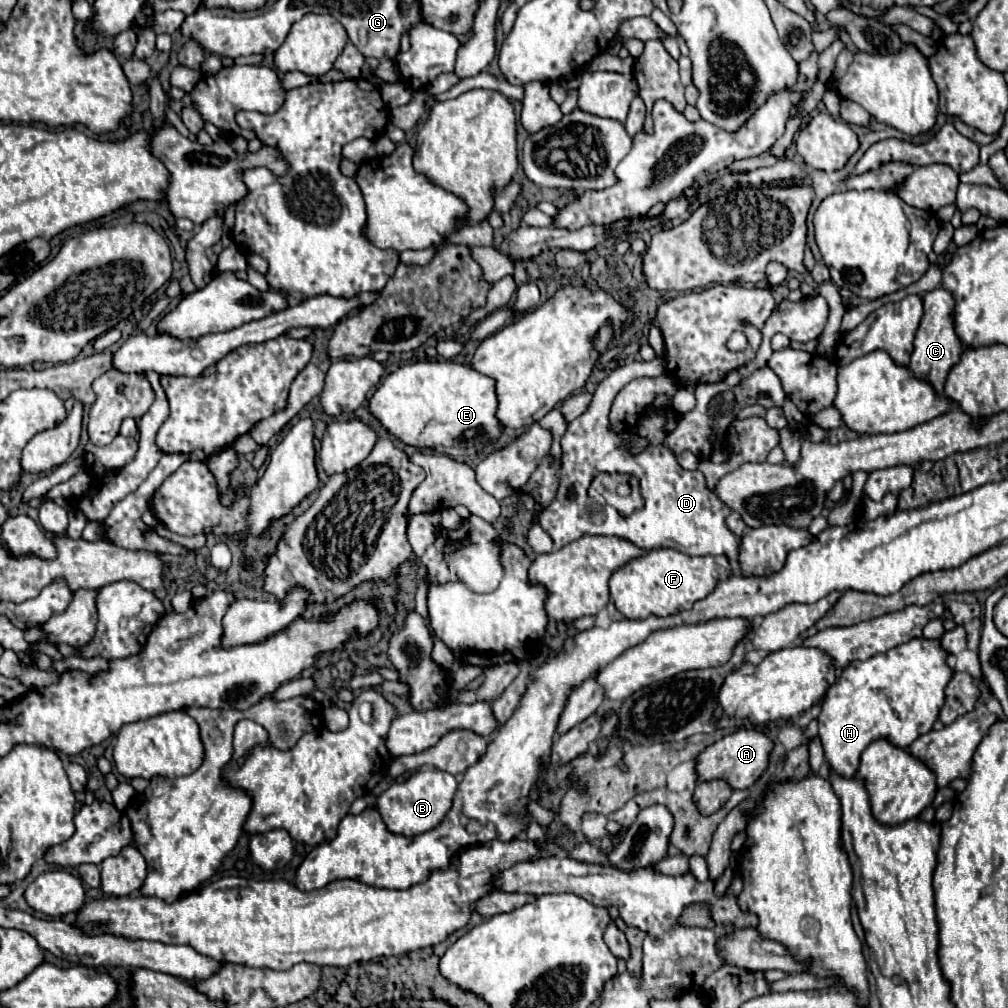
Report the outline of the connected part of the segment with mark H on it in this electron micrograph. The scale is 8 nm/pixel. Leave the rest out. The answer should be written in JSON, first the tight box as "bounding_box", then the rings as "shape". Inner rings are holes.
{"bounding_box":[818,639,952,777],"shape":[[[912,639],[904,645],[898,645],[886,653],[878,653],[868,661],[852,661],[830,687],[822,701],[822,711],[818,717],[820,739],[824,747],[824,757],[830,769],[840,777],[854,777],[860,753],[878,739],[888,739],[894,747],[906,749],[920,735],[928,733],[938,721],[940,707],[944,705],[944,689],[952,677],[952,669],[946,665],[946,651],[936,639]]]}

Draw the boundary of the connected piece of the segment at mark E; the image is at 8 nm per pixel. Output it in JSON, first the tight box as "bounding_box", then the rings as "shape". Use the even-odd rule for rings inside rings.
{"bounding_box":[368,360,502,457],"shape":[[[424,360],[402,365],[394,373],[386,375],[368,399],[368,409],[380,421],[382,429],[400,439],[404,445],[412,445],[419,450],[431,449],[450,457],[476,457],[478,451],[492,445],[492,439],[500,437],[502,425],[496,419],[496,407],[494,381],[476,373],[472,367],[452,360]]]}

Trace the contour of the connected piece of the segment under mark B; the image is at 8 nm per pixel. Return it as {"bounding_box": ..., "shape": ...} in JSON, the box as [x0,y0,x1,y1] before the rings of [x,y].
{"bounding_box":[376,769,458,837],"shape":[[[418,769],[406,783],[394,783],[390,789],[386,789],[378,797],[376,809],[382,815],[382,821],[386,823],[390,833],[414,837],[434,829],[444,819],[444,815],[452,807],[452,797],[456,793],[456,787],[458,787],[456,779],[446,771]]]}

